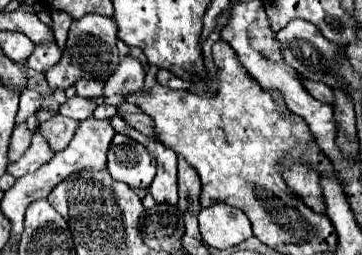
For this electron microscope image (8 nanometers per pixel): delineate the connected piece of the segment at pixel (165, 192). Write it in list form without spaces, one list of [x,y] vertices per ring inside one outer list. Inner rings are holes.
[[[114,116],[112,120],[112,128],[118,134],[126,134],[128,138],[134,138],[136,142],[142,142],[148,152],[156,158],[158,162],[158,172],[154,182],[150,184],[150,194],[156,202],[166,202],[166,204],[176,204],[178,202],[178,192],[176,192],[176,154],[166,148],[162,142],[152,140],[148,136],[144,136],[142,132],[136,132],[134,128],[130,128],[120,116]]]

